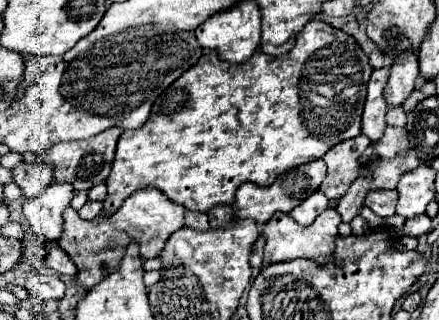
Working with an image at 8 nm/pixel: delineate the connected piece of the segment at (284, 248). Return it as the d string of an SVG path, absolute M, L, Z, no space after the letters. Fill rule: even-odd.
M335 208L323 210L323 214L319 214L319 218L309 228L299 226L287 214L275 214L275 218L271 222L267 222L265 228L263 228L263 232L267 236L265 264L289 262L289 260L295 260L295 258L309 258L309 260L315 260L317 264L329 264L329 262L339 264L335 258L331 258L335 254L335 240L339 236L339 230L337 230L339 224L341 224L341 216Z

